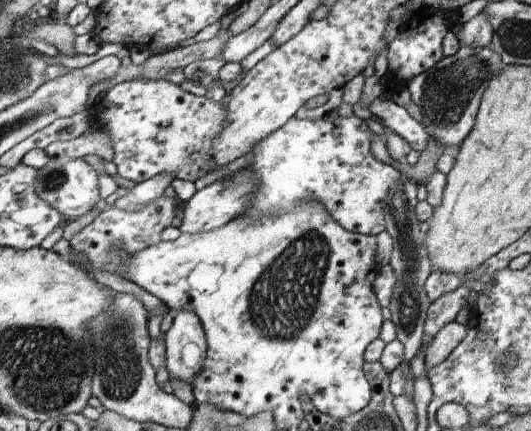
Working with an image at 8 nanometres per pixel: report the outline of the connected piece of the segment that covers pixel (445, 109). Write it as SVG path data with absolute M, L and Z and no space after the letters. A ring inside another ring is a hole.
M492 44L483 47L481 50L477 49L477 47L473 47L473 45L471 45L471 47L460 45L455 55L444 56L441 58L441 61L437 63L435 68L427 70L421 75L417 75L415 79L412 79L411 84L407 85L406 89L410 91L412 101L414 101L421 110L426 132L430 137L433 137L443 149L446 149L448 152L456 152L459 147L461 147L461 143L465 141L465 137L471 133L475 125L475 118L485 89L487 89L493 77L504 67L505 64L500 55L492 49Z

